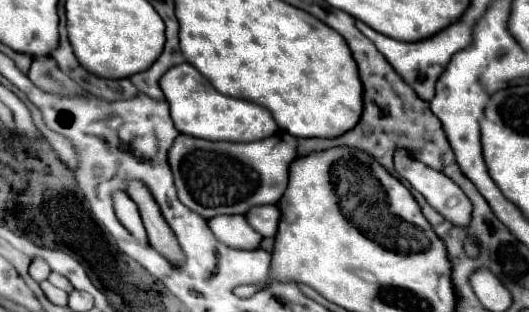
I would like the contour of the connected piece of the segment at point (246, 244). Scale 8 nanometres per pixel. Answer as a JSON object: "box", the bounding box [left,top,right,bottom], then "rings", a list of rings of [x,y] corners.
{"box":[209,215,261,249],"rings":[[[220,215],[209,221],[211,231],[219,241],[235,249],[259,249],[261,235],[247,223],[247,217],[239,215]]]}

